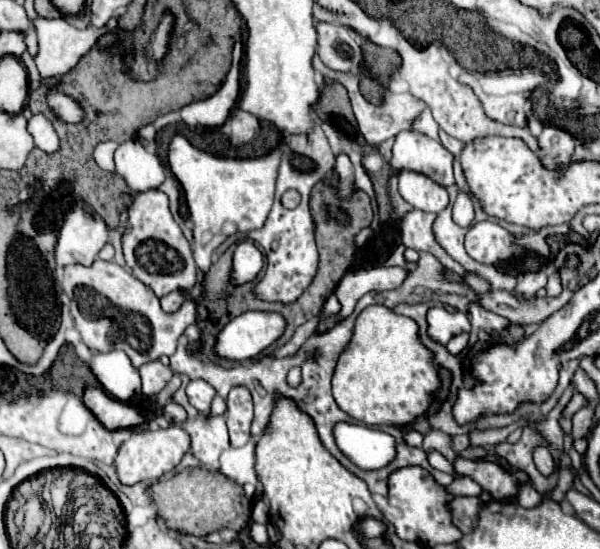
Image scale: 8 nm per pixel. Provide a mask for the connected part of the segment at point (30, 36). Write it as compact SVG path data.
M28 27L28 29L24 31L24 43L26 43L26 47L28 47L30 57L34 59L36 53L38 53L38 39L36 39L36 31L34 31L32 27Z

